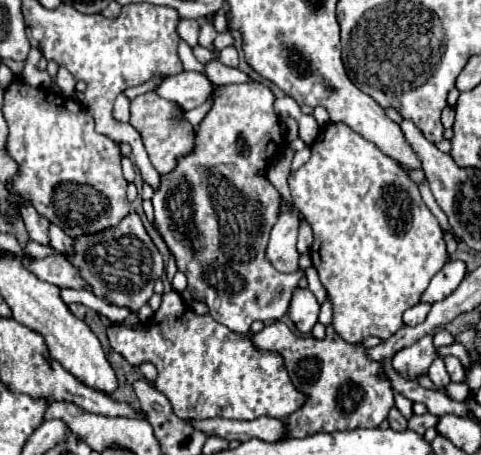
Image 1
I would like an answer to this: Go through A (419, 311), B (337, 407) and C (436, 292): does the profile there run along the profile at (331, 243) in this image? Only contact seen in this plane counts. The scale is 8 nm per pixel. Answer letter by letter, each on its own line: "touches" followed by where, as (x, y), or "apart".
A: touches (406, 310)
B: touches (341, 336)
C: touches (431, 279)

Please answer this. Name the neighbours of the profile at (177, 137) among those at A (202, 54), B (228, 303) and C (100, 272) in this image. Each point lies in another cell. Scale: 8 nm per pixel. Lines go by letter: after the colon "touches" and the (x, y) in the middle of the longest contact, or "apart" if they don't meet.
A: apart
B: touches (183, 156)
C: apart

